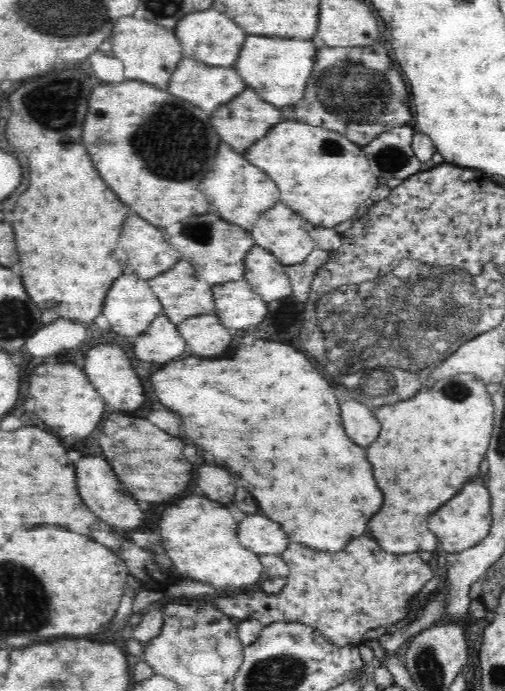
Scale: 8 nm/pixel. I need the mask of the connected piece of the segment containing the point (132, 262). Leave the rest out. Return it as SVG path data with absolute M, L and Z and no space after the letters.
M127 216L120 235L120 248L127 258L128 271L152 280L178 264L181 255L164 239L164 231L140 216Z

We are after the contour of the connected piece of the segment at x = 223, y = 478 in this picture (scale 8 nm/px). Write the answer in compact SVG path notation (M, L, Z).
M202 466L196 472L196 482L208 498L227 506L232 503L234 492L236 492L236 484L234 484L234 478L230 476L230 472L226 472L224 468Z

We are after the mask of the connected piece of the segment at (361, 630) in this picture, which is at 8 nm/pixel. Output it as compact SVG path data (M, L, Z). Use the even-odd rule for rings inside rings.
M362 536L354 538L340 552L326 553L314 551L306 545L290 543L281 556L289 566L285 585L274 598L254 598L254 592L246 589L234 594L201 595L196 599L213 602L222 612L241 621L257 620L262 624L272 624L276 621L288 623L304 623L318 629L330 643L338 647L358 647L370 642L376 642L388 632L388 628L400 620L404 620L411 610L411 603L418 600L418 594L436 576L436 569L420 559L418 553L392 554L386 552L374 540Z

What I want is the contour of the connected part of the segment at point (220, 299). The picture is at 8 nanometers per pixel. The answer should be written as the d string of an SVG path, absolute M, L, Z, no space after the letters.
M246 281L218 284L212 287L212 293L216 314L226 329L242 330L258 326L268 314L266 302Z

